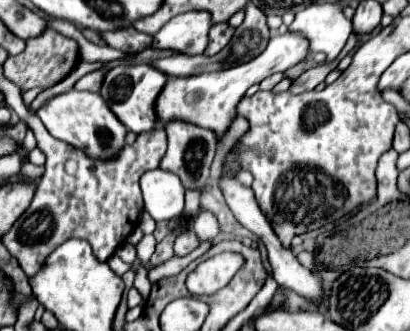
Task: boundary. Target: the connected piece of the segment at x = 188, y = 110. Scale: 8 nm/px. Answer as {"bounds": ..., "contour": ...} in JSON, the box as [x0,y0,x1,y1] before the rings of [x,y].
{"bounds":[154,33,308,141],"contour":[[[284,33],[284,35],[274,35],[270,39],[268,47],[258,57],[254,57],[248,63],[242,63],[240,67],[190,75],[190,77],[182,77],[182,79],[170,77],[154,103],[158,123],[164,127],[170,121],[186,121],[186,123],[198,125],[202,129],[214,131],[216,141],[220,141],[224,137],[224,133],[230,129],[232,121],[236,119],[236,115],[238,115],[236,105],[240,103],[240,99],[248,91],[248,87],[252,87],[254,83],[260,83],[264,77],[268,77],[272,73],[294,67],[306,55],[308,55],[308,41],[298,33]]]}

